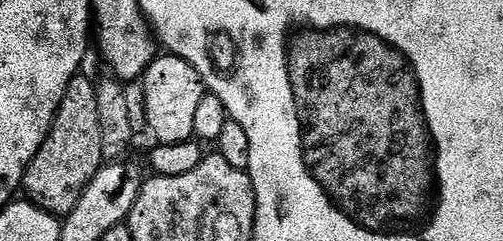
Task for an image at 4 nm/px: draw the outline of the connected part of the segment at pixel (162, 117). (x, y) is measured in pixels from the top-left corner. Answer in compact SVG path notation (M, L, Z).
M172 54L158 55L149 63L145 71L145 120L153 131L158 145L177 144L192 141L197 128L197 111L201 108L201 99L207 96L205 83L200 74L183 58Z

